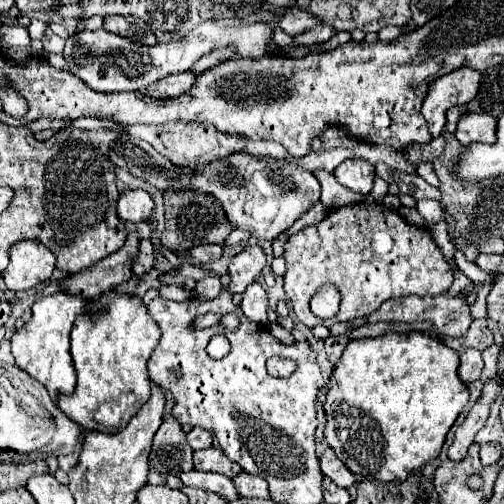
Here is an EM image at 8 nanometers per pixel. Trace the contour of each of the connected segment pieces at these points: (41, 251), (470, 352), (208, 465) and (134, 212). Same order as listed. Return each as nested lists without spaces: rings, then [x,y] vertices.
[[[17,241],[9,249],[9,267],[3,273],[11,291],[25,291],[47,281],[55,269],[55,255],[41,241]]]
[[[467,349],[461,355],[461,363],[459,363],[459,377],[461,381],[469,383],[469,381],[477,381],[483,369],[483,359],[481,359],[481,351],[477,349]]]
[[[209,447],[205,451],[195,451],[193,455],[195,469],[197,471],[211,471],[211,473],[221,473],[227,477],[235,477],[235,463],[225,457],[225,453],[219,447]]]
[[[129,189],[125,193],[121,193],[119,201],[117,201],[117,215],[119,219],[127,219],[127,221],[151,221],[153,219],[153,211],[155,211],[155,203],[151,199],[151,195],[143,189]]]

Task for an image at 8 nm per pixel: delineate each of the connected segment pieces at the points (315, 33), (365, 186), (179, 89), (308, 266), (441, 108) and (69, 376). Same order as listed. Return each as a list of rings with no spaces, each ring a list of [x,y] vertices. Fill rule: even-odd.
[[[317,25],[315,29],[295,35],[293,37],[293,45],[313,45],[313,43],[323,43],[327,41],[331,35],[335,35],[335,29],[329,25]]]
[[[347,159],[343,161],[335,171],[333,175],[337,177],[337,181],[355,191],[355,193],[361,193],[363,197],[369,197],[371,195],[371,189],[373,189],[373,179],[375,179],[375,165],[365,161],[365,159]]]
[[[185,71],[185,73],[169,75],[157,81],[157,85],[149,85],[147,89],[143,89],[143,93],[155,99],[171,99],[171,97],[189,93],[189,87],[193,87],[193,83],[197,83],[197,75],[193,75],[191,71]]]
[[[353,203],[331,209],[321,223],[291,235],[283,257],[287,261],[287,299],[297,319],[307,327],[331,327],[341,321],[367,317],[377,311],[383,301],[393,297],[441,295],[453,283],[451,267],[435,245],[429,229],[407,223],[397,211],[383,203]],[[323,285],[335,285],[341,293],[339,313],[331,319],[319,319],[309,309],[311,297]]]
[[[461,67],[433,81],[423,101],[421,113],[425,113],[429,131],[433,137],[439,137],[445,129],[445,111],[453,105],[469,103],[481,83],[481,73],[471,67]]]
[[[51,293],[41,297],[33,305],[33,317],[11,337],[11,353],[15,357],[15,365],[25,369],[31,377],[45,385],[53,401],[57,401],[57,393],[73,393],[75,389],[75,367],[69,355],[69,333],[75,319],[83,313],[97,315],[99,311],[91,309],[93,299],[85,301],[85,297],[73,297],[71,293]]]

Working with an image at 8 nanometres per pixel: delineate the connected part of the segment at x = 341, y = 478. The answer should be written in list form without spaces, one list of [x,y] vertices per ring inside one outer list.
[[[325,449],[325,453],[321,455],[321,471],[323,475],[327,475],[329,479],[333,479],[337,485],[349,489],[355,485],[355,475],[345,467],[345,463],[331,451],[331,449]]]

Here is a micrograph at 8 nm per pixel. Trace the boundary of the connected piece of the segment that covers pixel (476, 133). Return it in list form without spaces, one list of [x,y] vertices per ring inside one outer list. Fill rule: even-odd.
[[[465,113],[459,119],[455,137],[459,139],[461,145],[469,145],[473,141],[481,141],[481,143],[493,143],[497,131],[497,121],[495,117],[487,115],[487,113]]]

